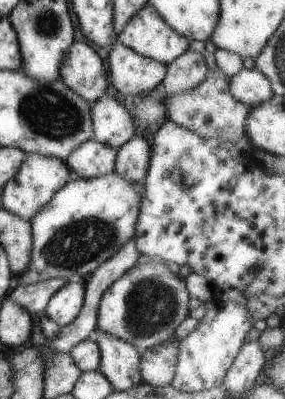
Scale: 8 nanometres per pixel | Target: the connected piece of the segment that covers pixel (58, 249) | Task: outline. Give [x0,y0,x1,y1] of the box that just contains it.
[16,172,140,285]

